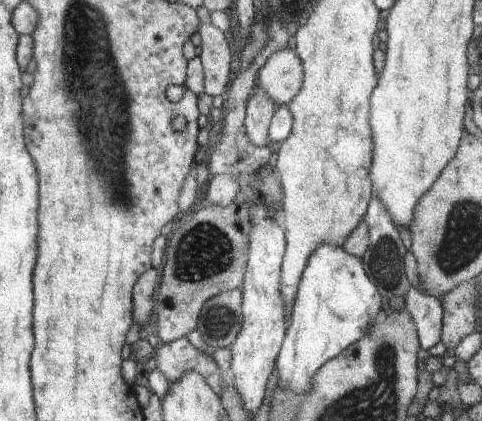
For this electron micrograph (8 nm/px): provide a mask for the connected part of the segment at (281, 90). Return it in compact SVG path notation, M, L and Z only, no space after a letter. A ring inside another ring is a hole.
M288 46L277 49L259 69L257 83L278 105L289 105L301 91L304 64Z

